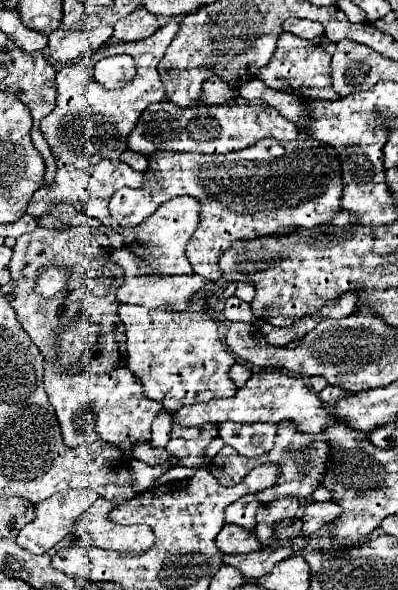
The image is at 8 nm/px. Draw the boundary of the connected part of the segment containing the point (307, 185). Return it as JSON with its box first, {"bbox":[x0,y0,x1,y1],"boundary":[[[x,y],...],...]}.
{"bbox":[110,139,342,281],"boundary":[[[260,139],[256,145],[232,151],[228,155],[156,151],[148,155],[148,171],[144,173],[142,187],[124,187],[112,195],[110,215],[120,227],[134,227],[144,221],[150,211],[154,211],[154,207],[162,205],[168,199],[174,199],[176,195],[192,195],[200,199],[200,205],[210,207],[210,215],[200,215],[200,227],[186,245],[186,255],[196,275],[202,275],[208,281],[218,281],[222,277],[218,259],[236,239],[256,239],[260,235],[288,233],[290,227],[316,229],[330,221],[340,211],[342,175],[336,151],[330,145],[318,143],[314,139],[294,139],[288,143],[278,143],[276,139]]]}

